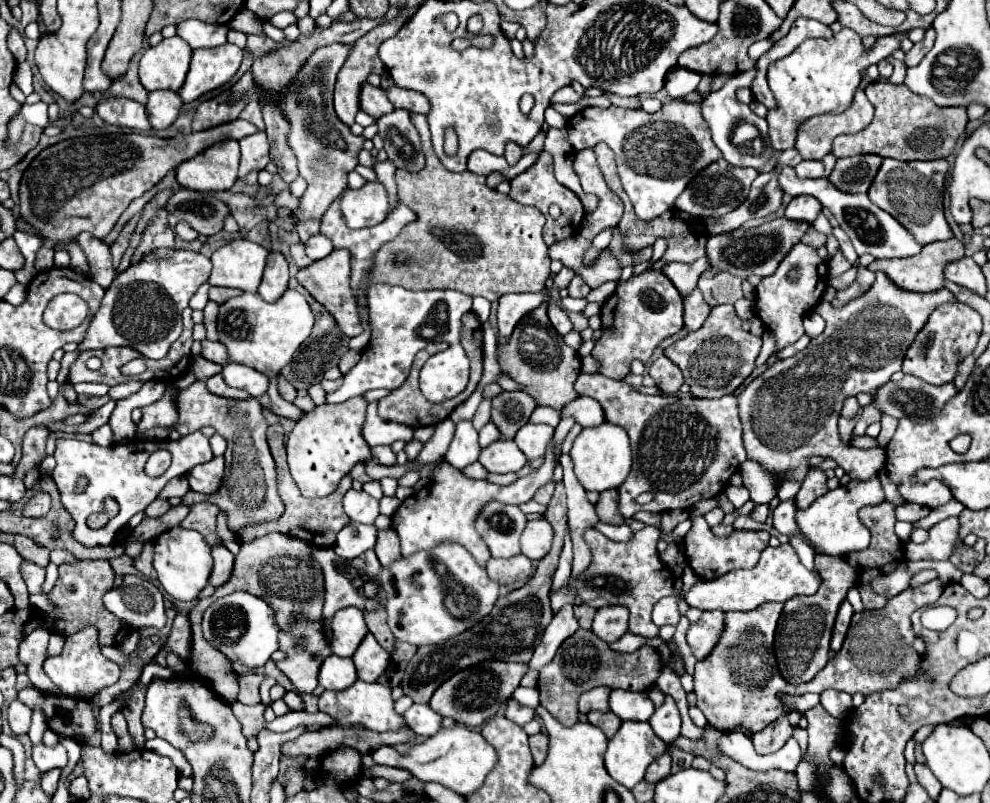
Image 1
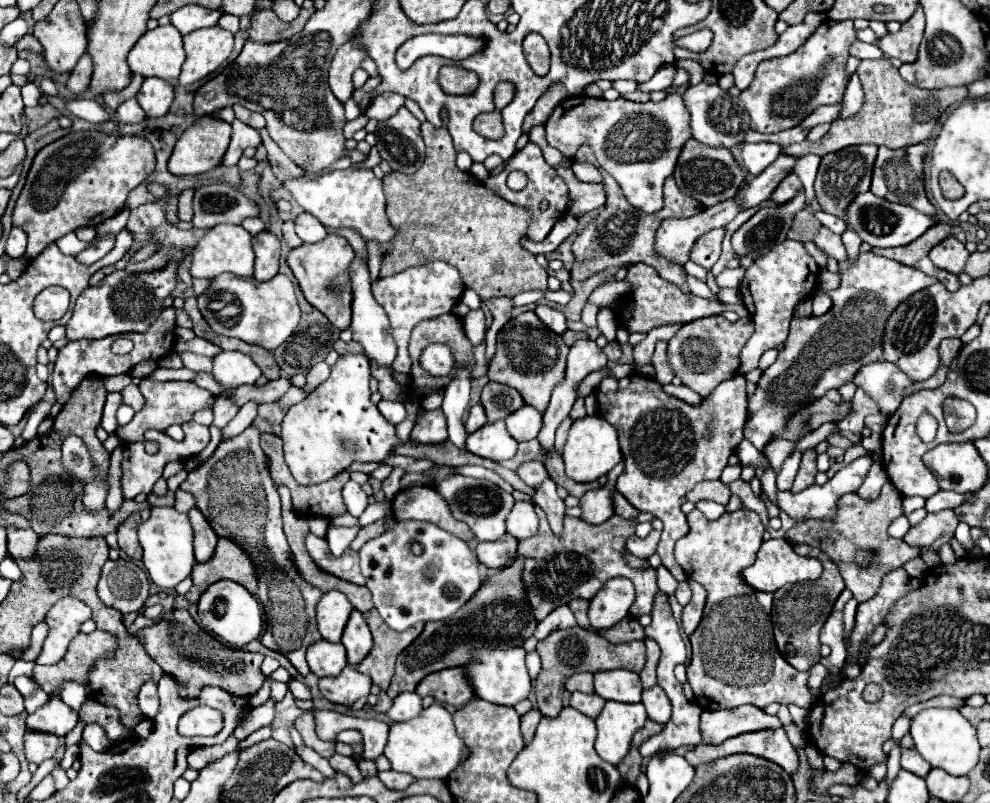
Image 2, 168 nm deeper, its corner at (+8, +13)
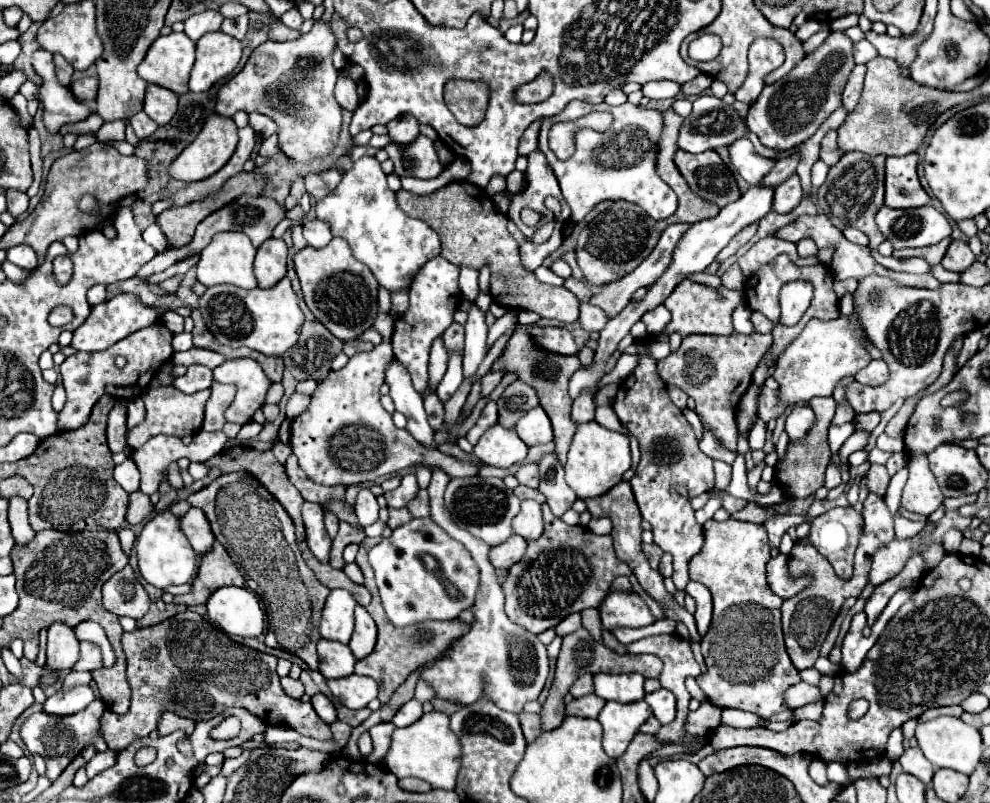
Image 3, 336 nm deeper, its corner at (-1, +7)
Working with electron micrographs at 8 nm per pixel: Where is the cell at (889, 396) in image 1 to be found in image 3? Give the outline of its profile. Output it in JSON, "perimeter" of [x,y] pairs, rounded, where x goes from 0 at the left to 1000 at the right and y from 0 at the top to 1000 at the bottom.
{"perimeter":[[[882,448],[876,458],[868,461],[864,468],[864,473],[874,481],[890,481],[892,476],[896,476],[896,471],[898,471],[898,461],[892,448]]]}

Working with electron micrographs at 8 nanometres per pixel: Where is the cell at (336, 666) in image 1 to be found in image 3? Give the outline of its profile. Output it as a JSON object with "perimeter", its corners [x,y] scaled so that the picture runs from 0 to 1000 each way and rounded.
{"perimeter":[[[324,795],[320,800],[320,812],[322,812],[322,837],[330,847],[357,839],[361,822],[359,822],[353,804]]]}

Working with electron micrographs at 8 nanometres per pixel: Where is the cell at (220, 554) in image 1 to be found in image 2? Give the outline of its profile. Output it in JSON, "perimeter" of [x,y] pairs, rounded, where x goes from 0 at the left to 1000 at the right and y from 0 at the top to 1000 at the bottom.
{"perimeter":[[[194,633],[190,638],[190,645],[192,645],[194,660],[196,660],[196,692],[198,692],[198,700],[208,700],[216,690],[220,667],[212,658],[212,653],[204,643],[204,638],[200,638],[200,633]]]}

